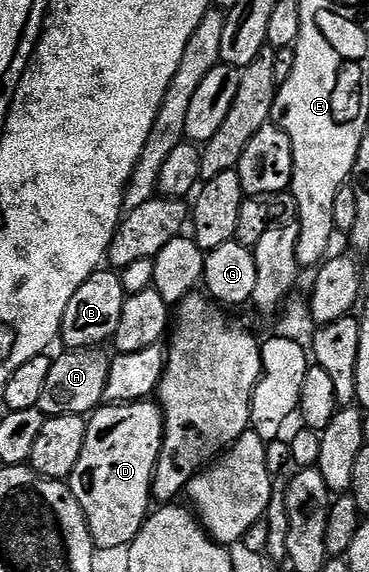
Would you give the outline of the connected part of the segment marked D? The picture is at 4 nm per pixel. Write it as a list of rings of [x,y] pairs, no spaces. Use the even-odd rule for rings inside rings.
[[[154,399],[123,405],[106,403],[89,414],[84,451],[76,459],[68,484],[84,511],[97,548],[127,548],[141,531],[152,509],[154,468],[162,450],[163,432],[162,410]]]

